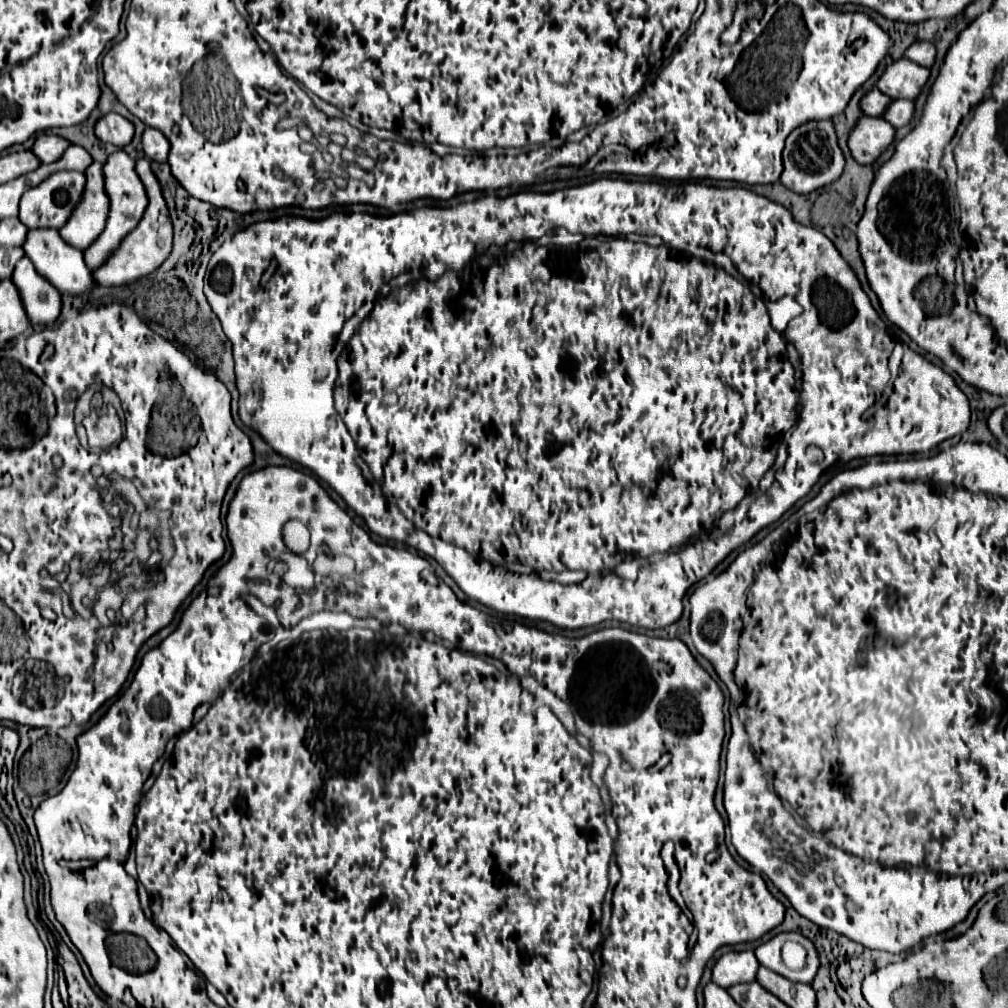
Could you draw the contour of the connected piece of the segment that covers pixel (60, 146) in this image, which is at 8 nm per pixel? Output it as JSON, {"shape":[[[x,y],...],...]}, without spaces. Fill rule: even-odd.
{"shape":[[[40,135],[32,147],[34,155],[40,157],[42,163],[54,163],[62,157],[64,149],[70,145],[70,141],[66,141],[64,137],[58,135]]]}

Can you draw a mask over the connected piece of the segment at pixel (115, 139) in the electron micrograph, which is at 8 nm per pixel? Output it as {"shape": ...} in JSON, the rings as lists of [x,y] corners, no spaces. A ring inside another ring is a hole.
{"shape":[[[108,113],[96,123],[94,131],[96,131],[96,137],[100,141],[112,143],[116,147],[124,147],[124,145],[128,145],[132,141],[134,125],[128,119],[124,119],[122,115],[118,115],[118,113]]]}

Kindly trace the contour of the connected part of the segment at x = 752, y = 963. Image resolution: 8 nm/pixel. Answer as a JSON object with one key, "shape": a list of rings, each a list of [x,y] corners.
{"shape":[[[732,951],[718,959],[718,963],[712,969],[712,981],[728,989],[738,983],[754,981],[758,967],[760,963],[754,951]]]}

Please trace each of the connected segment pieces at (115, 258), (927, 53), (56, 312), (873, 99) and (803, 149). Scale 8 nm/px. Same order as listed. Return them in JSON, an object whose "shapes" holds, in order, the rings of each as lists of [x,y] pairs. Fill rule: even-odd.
{"shapes":[[[[144,157],[138,159],[136,161],[136,173],[138,173],[138,177],[142,179],[142,183],[146,187],[150,203],[148,203],[148,209],[146,209],[142,221],[138,223],[138,227],[132,233],[128,233],[124,237],[124,241],[120,243],[120,247],[110,255],[110,259],[100,269],[94,271],[94,279],[102,287],[116,287],[116,285],[128,285],[132,281],[138,281],[140,277],[146,277],[148,273],[158,269],[168,259],[168,255],[172,253],[174,231],[172,231],[172,225],[160,225],[158,223],[158,215],[168,207],[166,207],[160,183],[156,181],[156,175],[150,169],[150,161],[144,159]]],[[[918,41],[914,43],[908,51],[906,51],[906,57],[918,65],[924,65],[924,67],[932,67],[934,65],[934,57],[936,57],[936,47],[928,41]]],[[[26,255],[16,263],[12,281],[18,287],[22,305],[32,325],[56,323],[62,311],[62,295],[56,287],[50,285],[46,277],[34,269],[32,261]]],[[[872,89],[860,103],[862,111],[870,117],[882,117],[884,115],[884,109],[888,109],[888,105],[892,103],[892,99],[884,93],[880,93],[878,89]]],[[[832,119],[808,121],[808,123],[796,127],[786,137],[786,147],[784,147],[782,157],[784,157],[784,171],[782,171],[780,181],[788,189],[792,189],[796,193],[804,193],[804,195],[836,181],[846,165],[842,149],[838,145],[838,137],[836,137],[836,129],[834,129]]]]}

